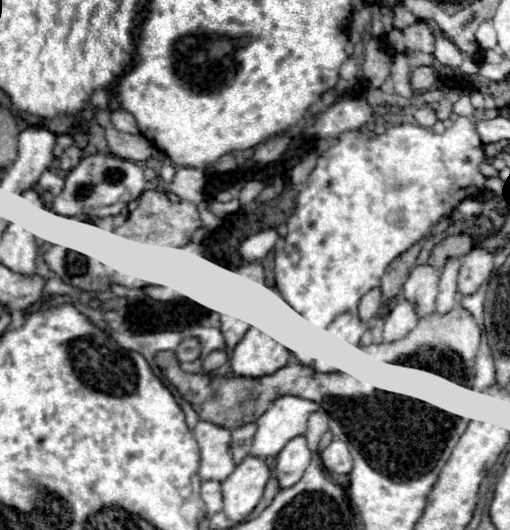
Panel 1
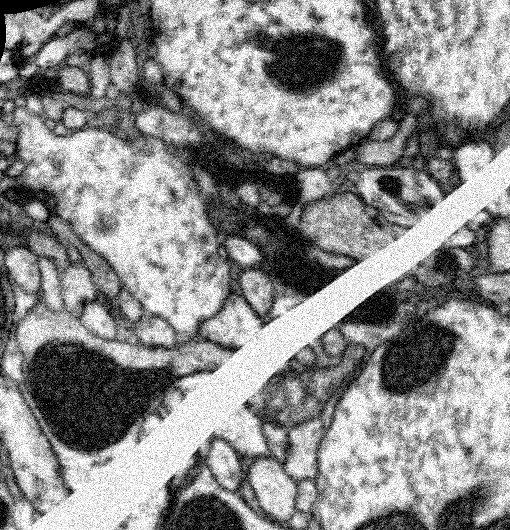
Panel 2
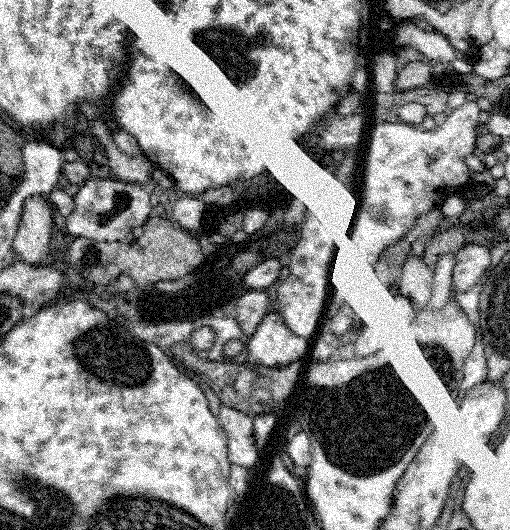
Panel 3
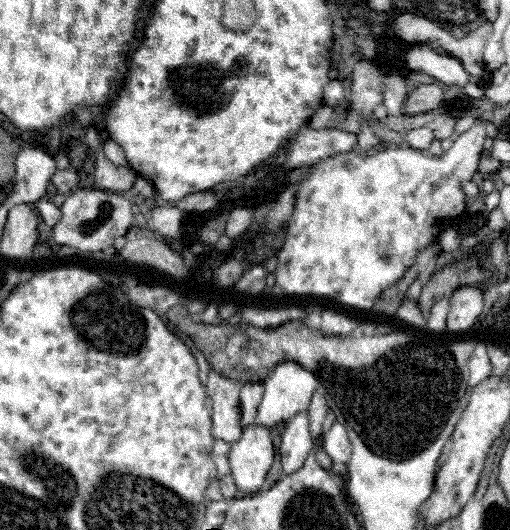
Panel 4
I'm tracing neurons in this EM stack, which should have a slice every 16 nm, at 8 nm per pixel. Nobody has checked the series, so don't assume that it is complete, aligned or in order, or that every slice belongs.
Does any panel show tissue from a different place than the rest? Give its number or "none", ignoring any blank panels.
none

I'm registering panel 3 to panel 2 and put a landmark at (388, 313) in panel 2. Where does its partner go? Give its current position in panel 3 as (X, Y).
(143, 315)

